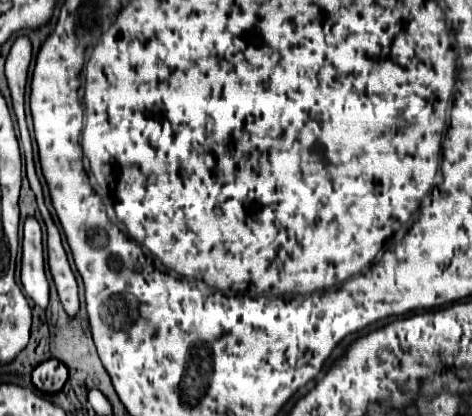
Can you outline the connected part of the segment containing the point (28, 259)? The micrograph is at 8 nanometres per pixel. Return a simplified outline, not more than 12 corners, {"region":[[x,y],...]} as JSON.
{"region":[[25,220],[21,284],[39,306],[49,304],[43,234]]}

